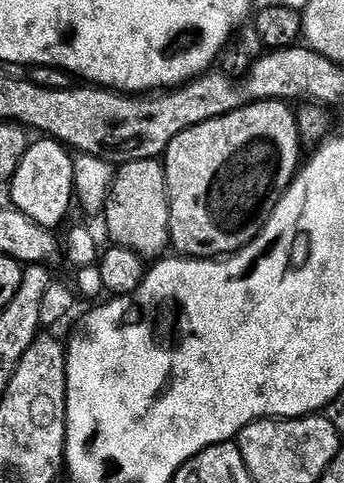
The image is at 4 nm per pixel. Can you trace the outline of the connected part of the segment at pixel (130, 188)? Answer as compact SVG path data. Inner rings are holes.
M137 160L121 165L106 199L105 216L106 232L110 235L111 245L132 250L146 262L165 257L171 242L170 199L163 161Z

